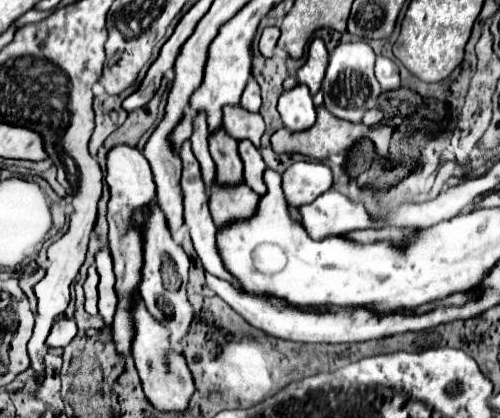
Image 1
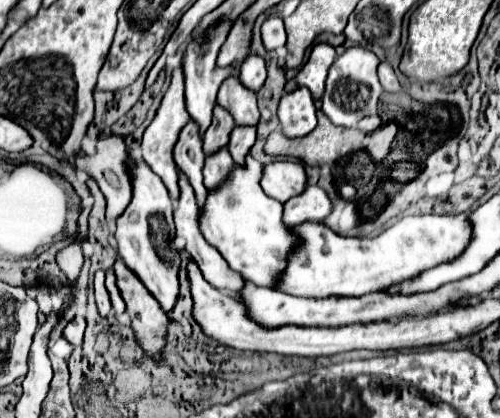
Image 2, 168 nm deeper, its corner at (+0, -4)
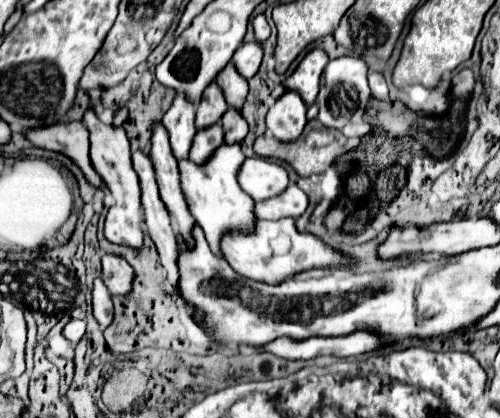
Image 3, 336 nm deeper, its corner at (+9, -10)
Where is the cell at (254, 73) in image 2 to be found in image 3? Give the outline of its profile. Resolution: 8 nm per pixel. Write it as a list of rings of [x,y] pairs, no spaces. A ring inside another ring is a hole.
[[[244,42],[232,56],[232,64],[238,68],[244,78],[252,78],[262,62],[262,46],[258,42]]]

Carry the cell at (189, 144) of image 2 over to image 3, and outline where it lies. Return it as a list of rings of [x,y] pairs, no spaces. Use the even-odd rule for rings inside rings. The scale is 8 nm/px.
[[[180,92],[176,94],[170,110],[162,118],[162,124],[168,128],[168,134],[170,134],[172,152],[178,160],[188,156],[188,148],[192,146],[192,136],[196,134],[194,116],[196,116],[196,104],[192,104]]]

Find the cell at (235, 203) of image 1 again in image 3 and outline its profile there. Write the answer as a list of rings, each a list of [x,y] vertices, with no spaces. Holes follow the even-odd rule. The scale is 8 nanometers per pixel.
[[[212,124],[208,128],[196,130],[196,136],[190,148],[190,160],[194,160],[196,164],[202,164],[204,160],[208,160],[208,156],[212,156],[212,152],[222,142],[224,142],[224,130],[220,124]]]

